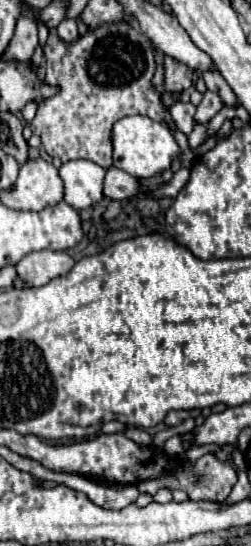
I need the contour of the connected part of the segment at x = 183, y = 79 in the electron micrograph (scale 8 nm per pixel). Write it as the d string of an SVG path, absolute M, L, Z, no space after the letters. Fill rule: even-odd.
M163 57L163 67L165 67L165 81L163 81L163 93L183 93L189 89L191 83L191 71L187 65L175 61L173 57Z

